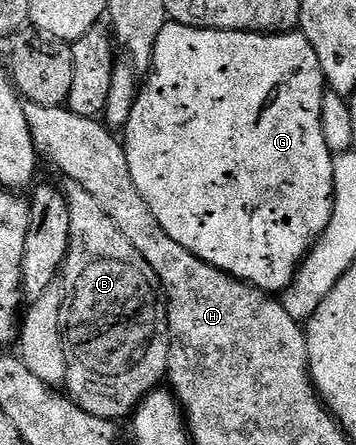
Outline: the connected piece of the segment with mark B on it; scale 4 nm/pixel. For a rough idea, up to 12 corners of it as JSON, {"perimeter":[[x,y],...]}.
{"perimeter":[[78,183],[63,387],[120,421],[167,375],[147,261]]}

